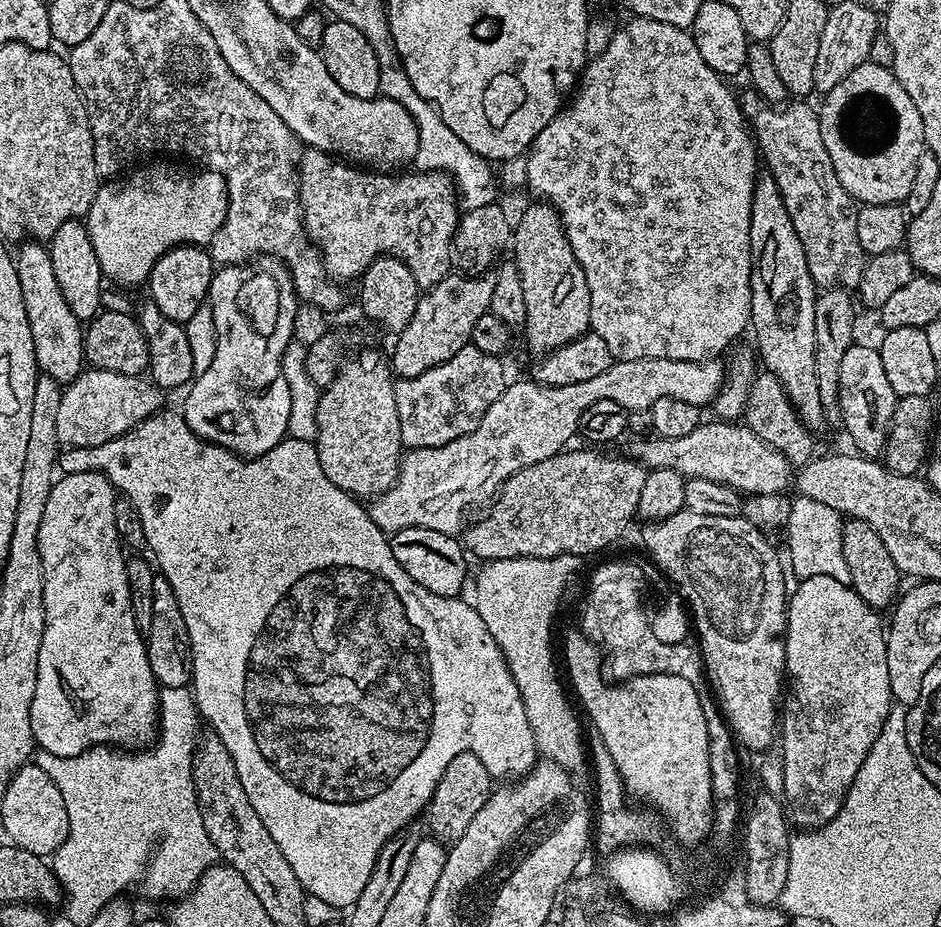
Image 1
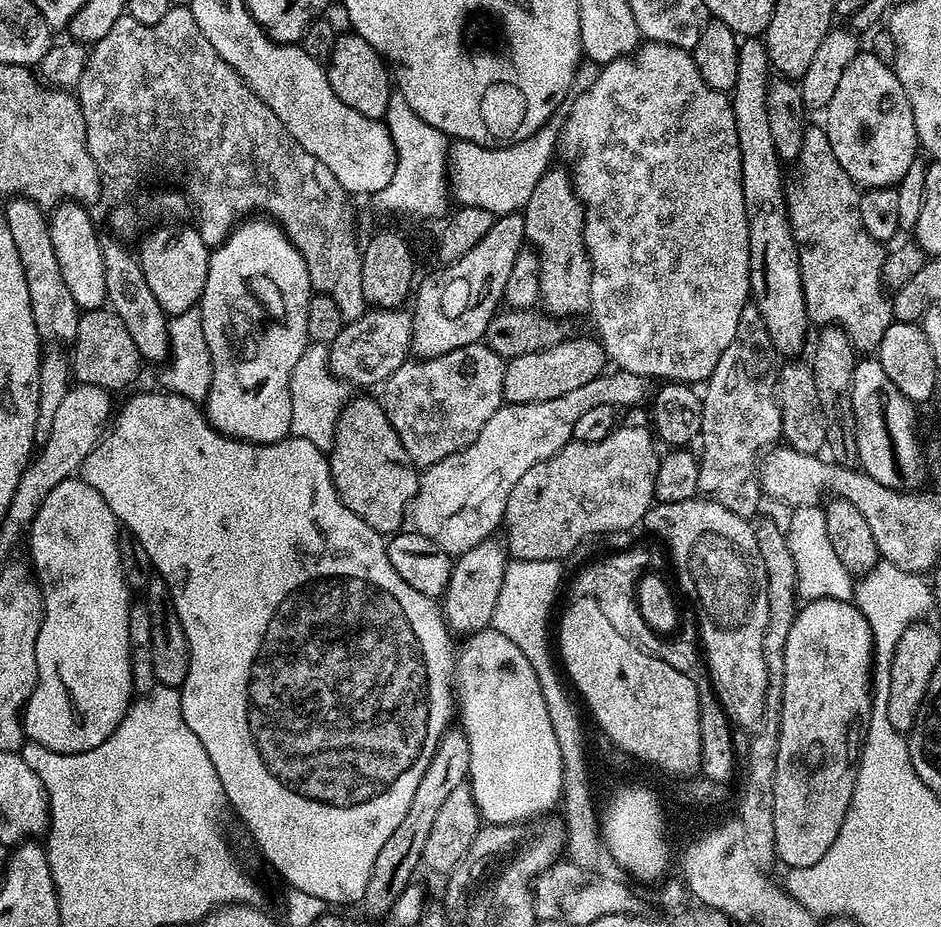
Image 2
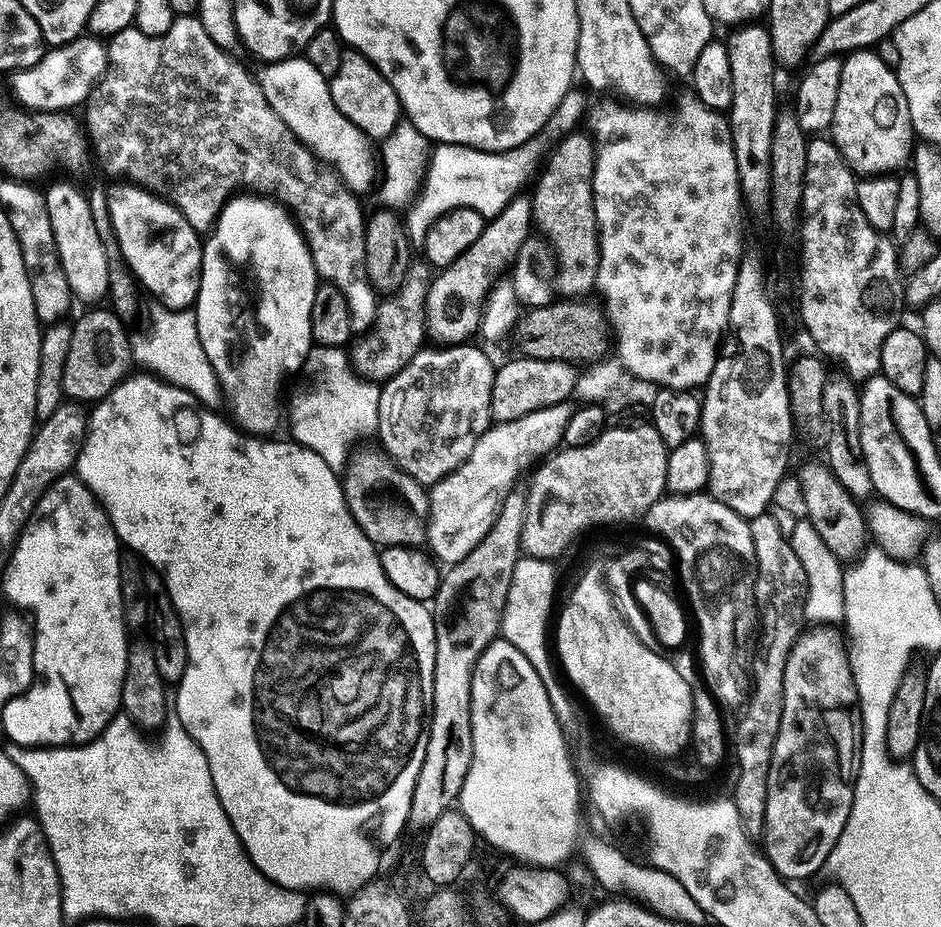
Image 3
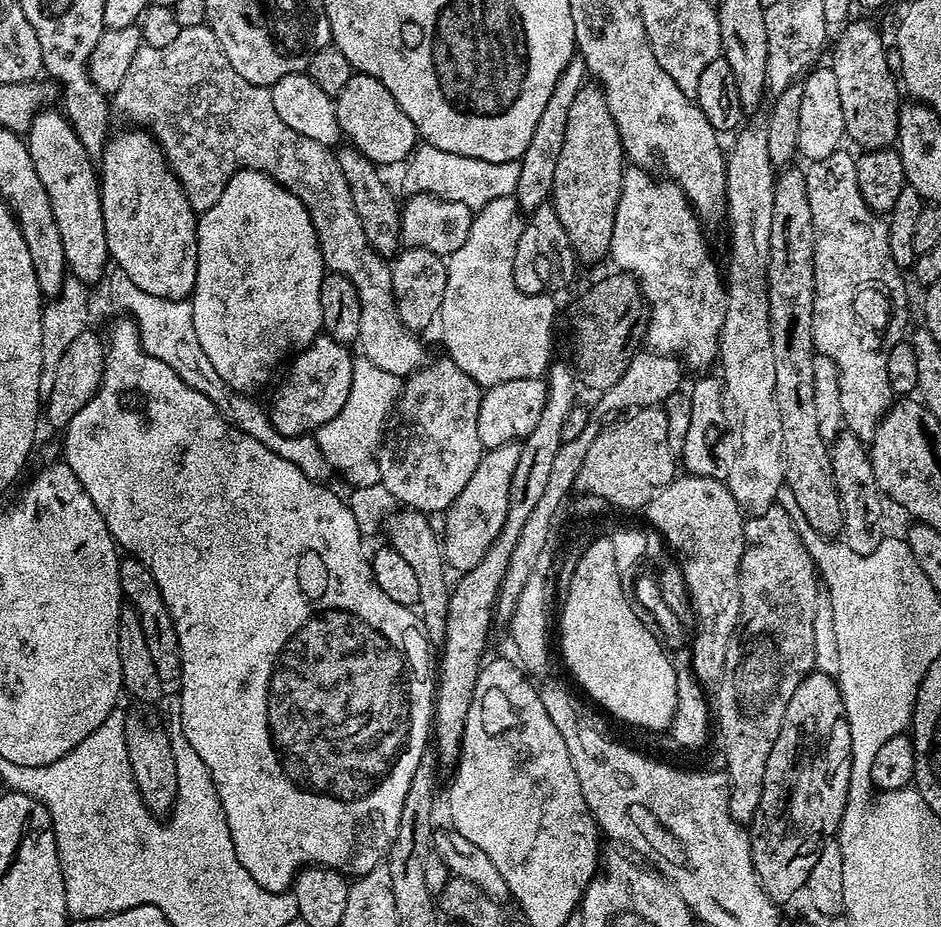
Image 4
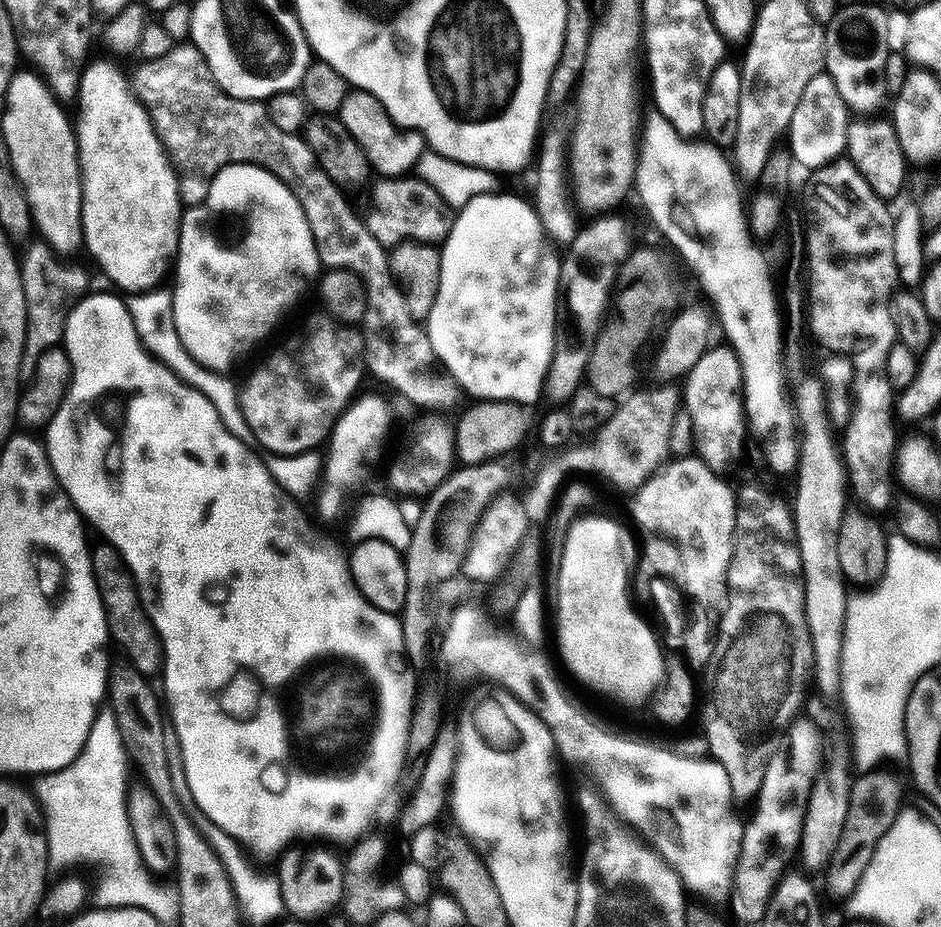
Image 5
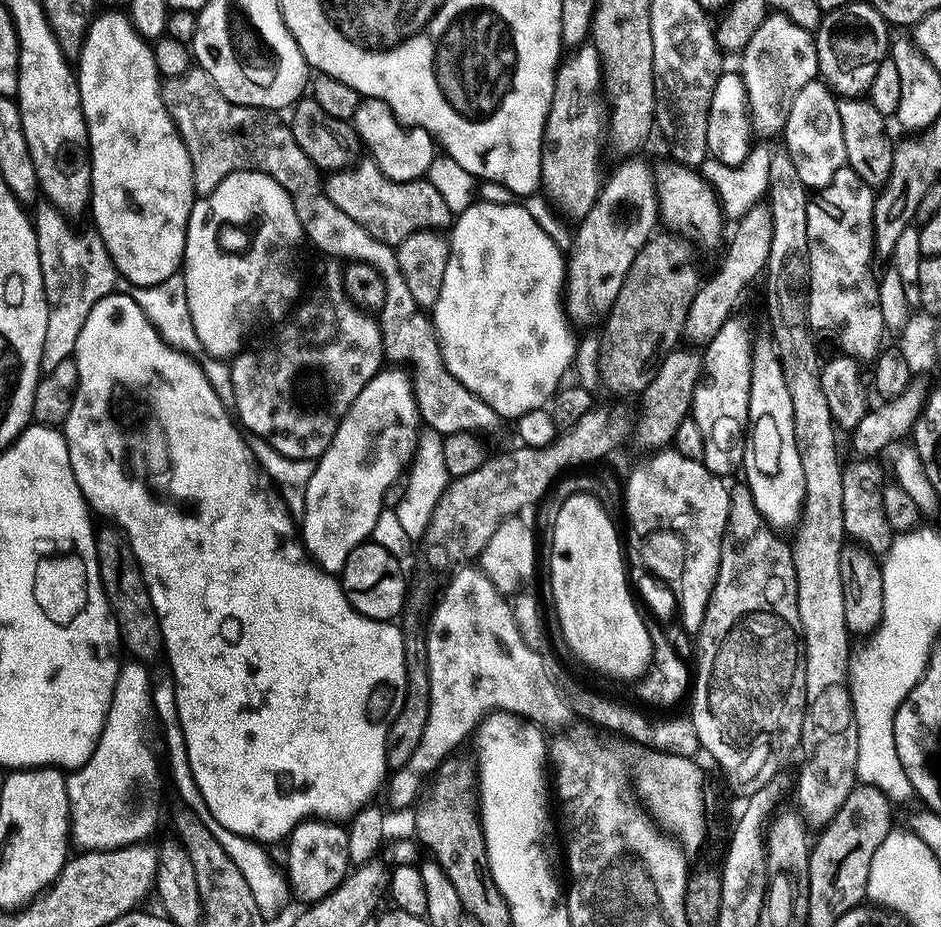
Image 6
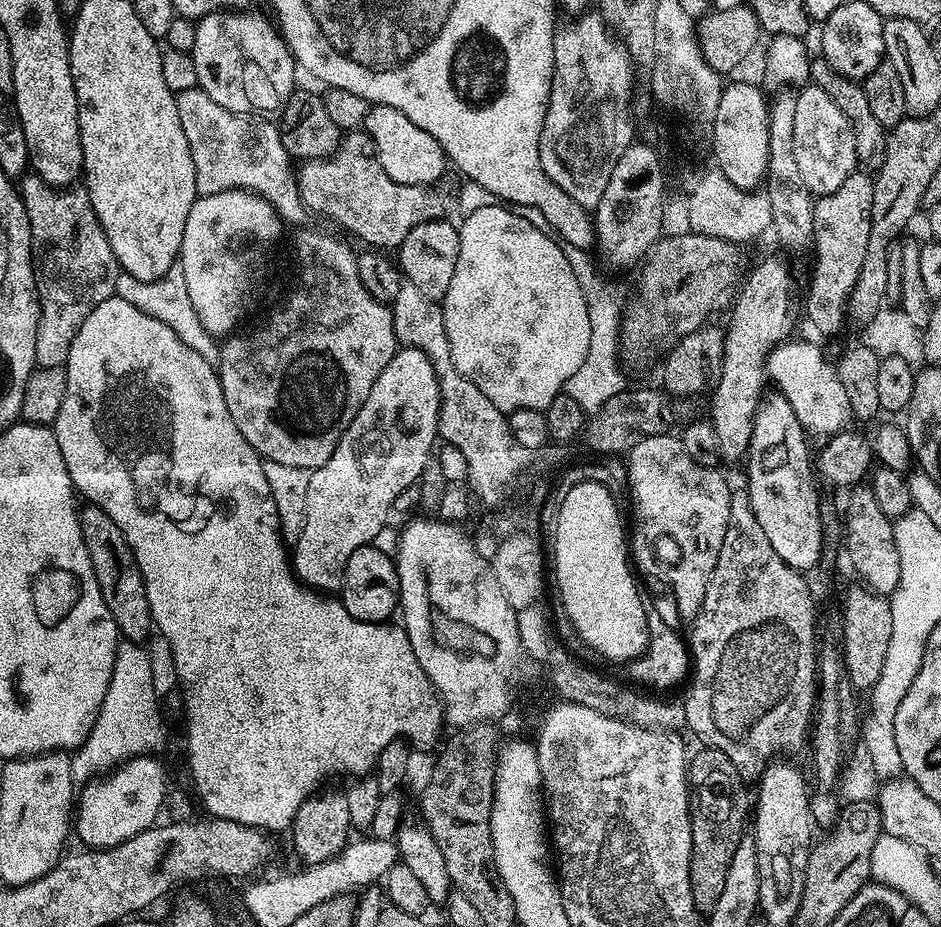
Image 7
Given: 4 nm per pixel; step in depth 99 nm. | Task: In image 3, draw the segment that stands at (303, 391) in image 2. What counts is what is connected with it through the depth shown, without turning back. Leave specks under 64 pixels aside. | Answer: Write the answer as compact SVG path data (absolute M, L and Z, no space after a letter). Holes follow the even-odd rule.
M317 347L312 360L322 369L323 386L300 397L291 408L289 433L296 443L314 451L332 470L341 473L349 465L354 444L377 433L381 387L356 372L345 347Z

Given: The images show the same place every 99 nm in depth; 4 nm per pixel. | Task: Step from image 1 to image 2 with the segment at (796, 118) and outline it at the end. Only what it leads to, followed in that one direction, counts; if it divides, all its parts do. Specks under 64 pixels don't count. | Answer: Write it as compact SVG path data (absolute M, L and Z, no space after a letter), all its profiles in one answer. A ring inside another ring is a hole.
M812 126L805 127L804 145L800 151L800 157L791 165L792 176L786 180L786 199L788 201L788 220L792 223L792 237L796 240L796 249L798 250L798 258L800 259L800 277L802 278L802 290L804 291L804 301L806 302L806 310L808 311L808 319L816 326L835 326L842 329L846 335L852 339L852 347L861 353L871 353L882 342L882 334L894 323L892 315L892 301L886 295L886 285L884 282L884 258L886 248L881 241L870 238L870 234L866 234L866 226L862 226L862 214L858 214L858 202L860 201L860 192L858 185L850 179L846 174L846 170L842 170L842 166L838 166L838 158L834 158L834 150L830 150L830 142L826 138L823 127Z

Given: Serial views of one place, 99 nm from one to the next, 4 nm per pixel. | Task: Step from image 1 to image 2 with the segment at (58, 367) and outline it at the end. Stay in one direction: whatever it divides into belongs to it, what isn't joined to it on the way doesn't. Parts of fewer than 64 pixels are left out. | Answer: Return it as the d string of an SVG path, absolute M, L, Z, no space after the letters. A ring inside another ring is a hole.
M24 196L9 199L5 204L8 205L2 208L2 214L6 218L6 226L10 226L10 238L14 238L14 246L18 250L22 274L26 274L26 290L30 290L30 310L34 314L34 326L41 341L52 346L67 345L78 334L82 309L74 302L66 281L62 278L58 254L54 254L54 246L50 243L50 226L45 209Z

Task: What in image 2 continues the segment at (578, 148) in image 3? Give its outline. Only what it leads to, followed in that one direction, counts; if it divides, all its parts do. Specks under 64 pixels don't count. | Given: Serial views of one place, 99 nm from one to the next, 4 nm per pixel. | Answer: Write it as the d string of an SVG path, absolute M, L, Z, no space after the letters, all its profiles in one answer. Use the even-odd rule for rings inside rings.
M552 166L542 174L530 200L522 209L524 217L524 239L540 258L540 304L543 311L557 317L569 318L579 312L587 313L590 302L590 278L592 263L584 245L584 207L572 187L572 178L567 167Z

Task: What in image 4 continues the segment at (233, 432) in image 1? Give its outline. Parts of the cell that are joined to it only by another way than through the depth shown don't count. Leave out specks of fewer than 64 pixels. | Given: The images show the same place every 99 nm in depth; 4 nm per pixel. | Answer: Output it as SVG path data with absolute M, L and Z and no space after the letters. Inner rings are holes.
M235 172L228 183L224 185L220 200L210 206L199 217L198 227L196 229L196 239L200 245L198 250L198 262L196 263L196 288L192 291L190 303L192 313L194 314L194 334L198 334L198 346L202 346L206 358L222 374L222 382L226 382L232 387L236 394L256 394L260 387L272 376L272 367L295 347L301 350L308 347L312 341L321 335L324 323L322 322L322 302L320 301L320 287L326 275L324 259L320 253L320 243L316 237L316 231L312 225L310 214L302 206L302 202L294 194L290 194L276 181L263 172Z

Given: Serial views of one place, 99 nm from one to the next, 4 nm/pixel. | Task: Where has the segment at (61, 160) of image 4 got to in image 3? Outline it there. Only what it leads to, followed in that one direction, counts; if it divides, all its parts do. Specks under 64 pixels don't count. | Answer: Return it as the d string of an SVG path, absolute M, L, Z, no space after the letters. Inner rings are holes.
M52 184L43 189L46 210L50 210L50 226L54 226L54 242L58 242L58 258L62 258L62 271L77 301L92 306L95 300L109 295L110 273L107 269L106 249L98 238L87 195L72 184Z

